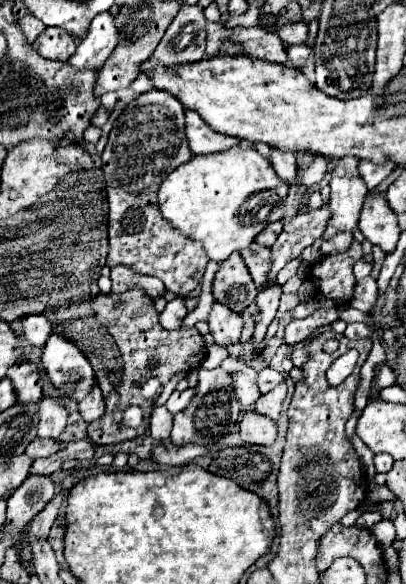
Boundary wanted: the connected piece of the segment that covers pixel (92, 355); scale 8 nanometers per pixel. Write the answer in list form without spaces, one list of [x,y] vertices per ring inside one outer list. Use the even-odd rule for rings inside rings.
[[[127,290],[123,296],[119,294],[95,294],[81,302],[73,302],[67,308],[53,308],[51,312],[45,310],[53,324],[53,334],[59,334],[73,342],[85,358],[91,362],[97,378],[97,386],[101,388],[107,410],[101,420],[95,420],[87,426],[87,436],[95,444],[117,444],[129,438],[137,438],[147,430],[147,424],[139,428],[123,426],[123,410],[129,404],[139,404],[143,412],[151,412],[153,400],[145,400],[139,394],[139,386],[149,378],[157,376],[161,384],[167,384],[175,374],[191,372],[201,366],[207,348],[203,336],[197,328],[183,328],[183,330],[165,330],[159,324],[157,310],[151,298],[145,298],[141,290]],[[153,360],[153,366],[149,364]]]

